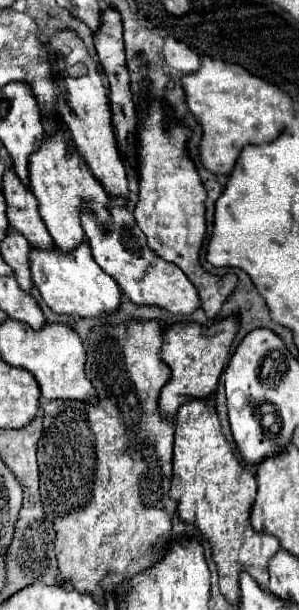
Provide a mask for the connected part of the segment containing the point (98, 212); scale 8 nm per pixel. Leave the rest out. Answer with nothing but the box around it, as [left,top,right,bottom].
[30,135,110,253]

